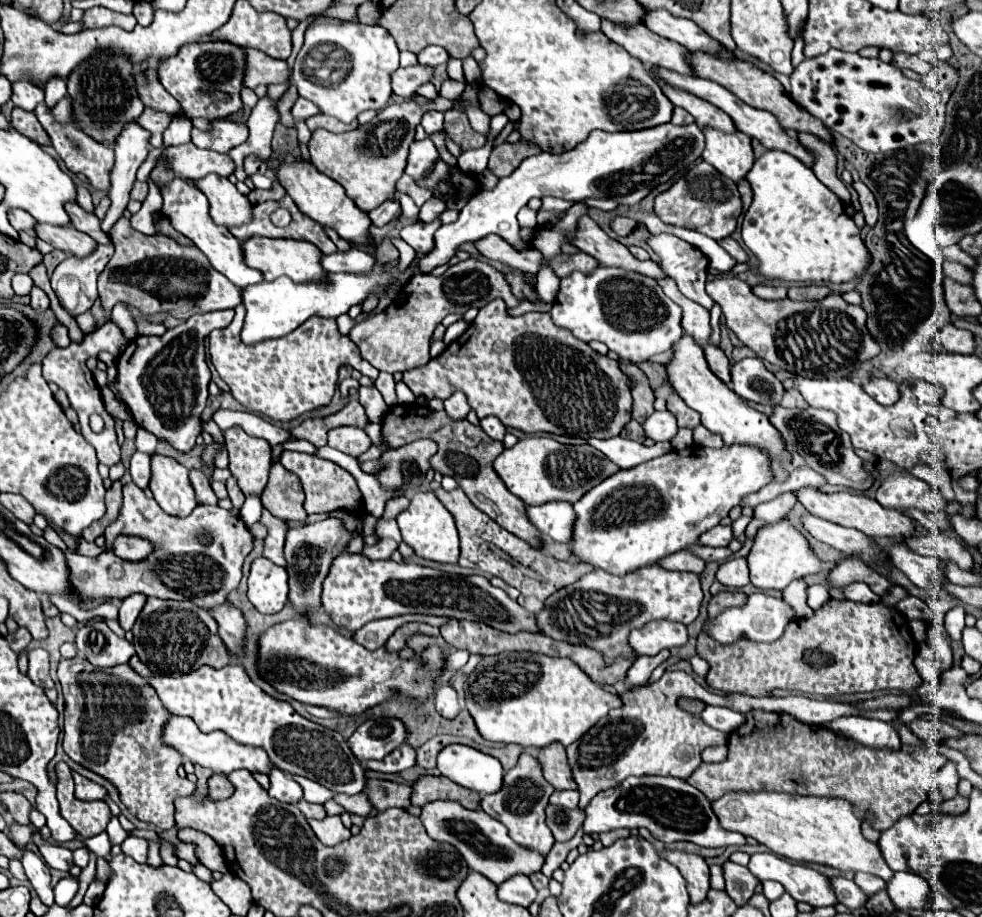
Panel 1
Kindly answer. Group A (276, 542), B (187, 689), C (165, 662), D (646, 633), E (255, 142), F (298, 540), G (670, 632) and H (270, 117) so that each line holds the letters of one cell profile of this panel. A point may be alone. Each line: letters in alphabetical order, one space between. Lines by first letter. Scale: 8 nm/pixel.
A
B
C
D G
E H
F

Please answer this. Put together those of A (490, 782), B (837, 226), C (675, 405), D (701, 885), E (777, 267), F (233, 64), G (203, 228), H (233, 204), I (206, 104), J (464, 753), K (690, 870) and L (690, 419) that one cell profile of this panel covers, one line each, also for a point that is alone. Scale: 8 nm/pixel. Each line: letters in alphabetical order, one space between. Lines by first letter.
A J
B E
C L
D K
F I
G
H

